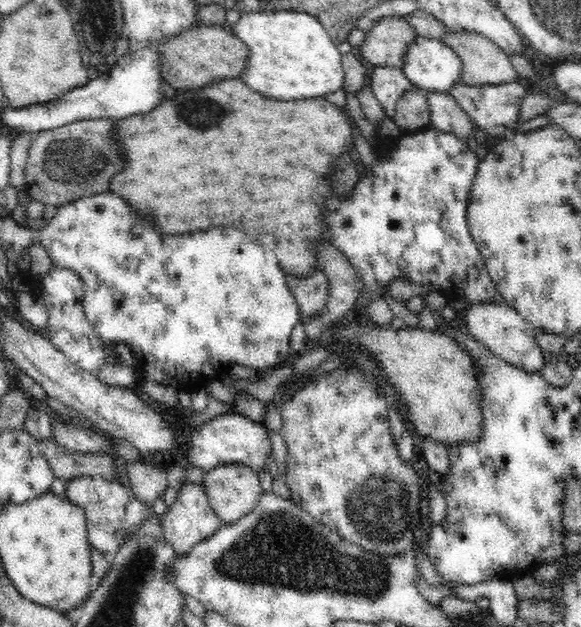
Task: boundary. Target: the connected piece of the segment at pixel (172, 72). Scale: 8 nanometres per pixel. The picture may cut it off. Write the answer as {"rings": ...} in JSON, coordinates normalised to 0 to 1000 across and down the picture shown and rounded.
{"rings":[[[336,40],[294,64],[277,65],[277,121],[303,144],[349,142],[387,126],[411,124],[429,93],[429,75],[380,41]]]}

